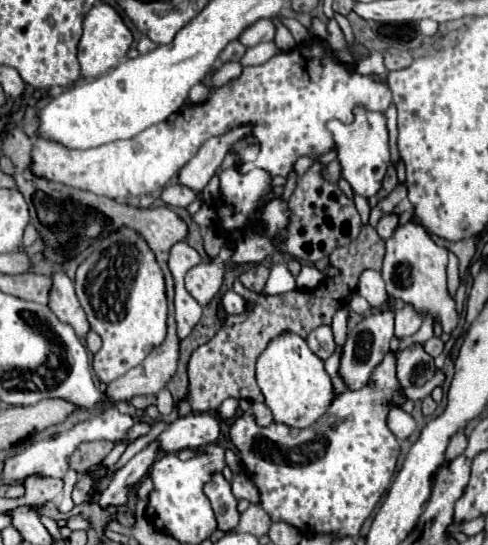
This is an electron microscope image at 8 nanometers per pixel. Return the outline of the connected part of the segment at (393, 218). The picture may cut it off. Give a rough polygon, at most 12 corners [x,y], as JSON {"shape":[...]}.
{"shape":[[386,215],[376,231],[386,241],[398,227],[398,215]]}

